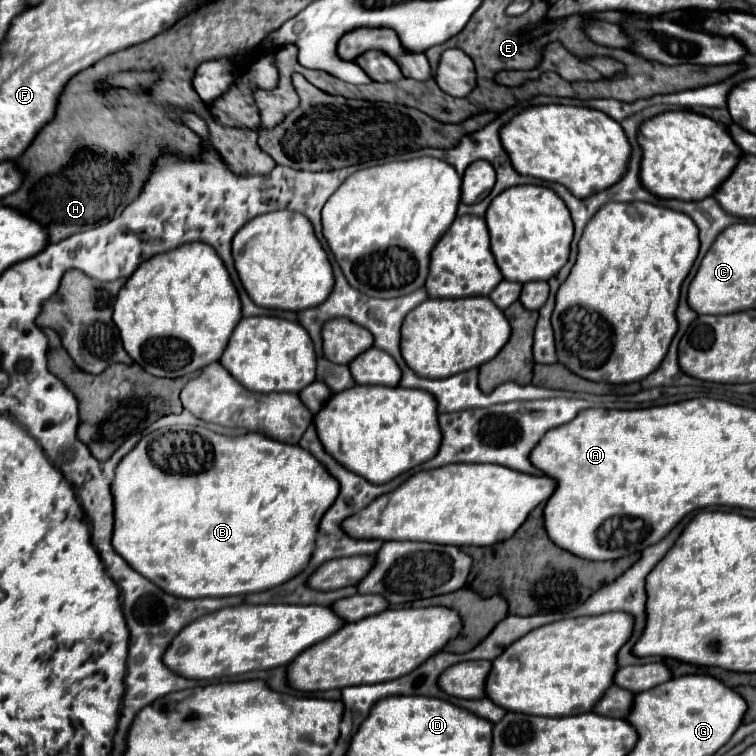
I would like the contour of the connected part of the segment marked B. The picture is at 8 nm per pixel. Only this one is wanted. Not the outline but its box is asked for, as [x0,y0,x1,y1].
[112,425,338,597]

